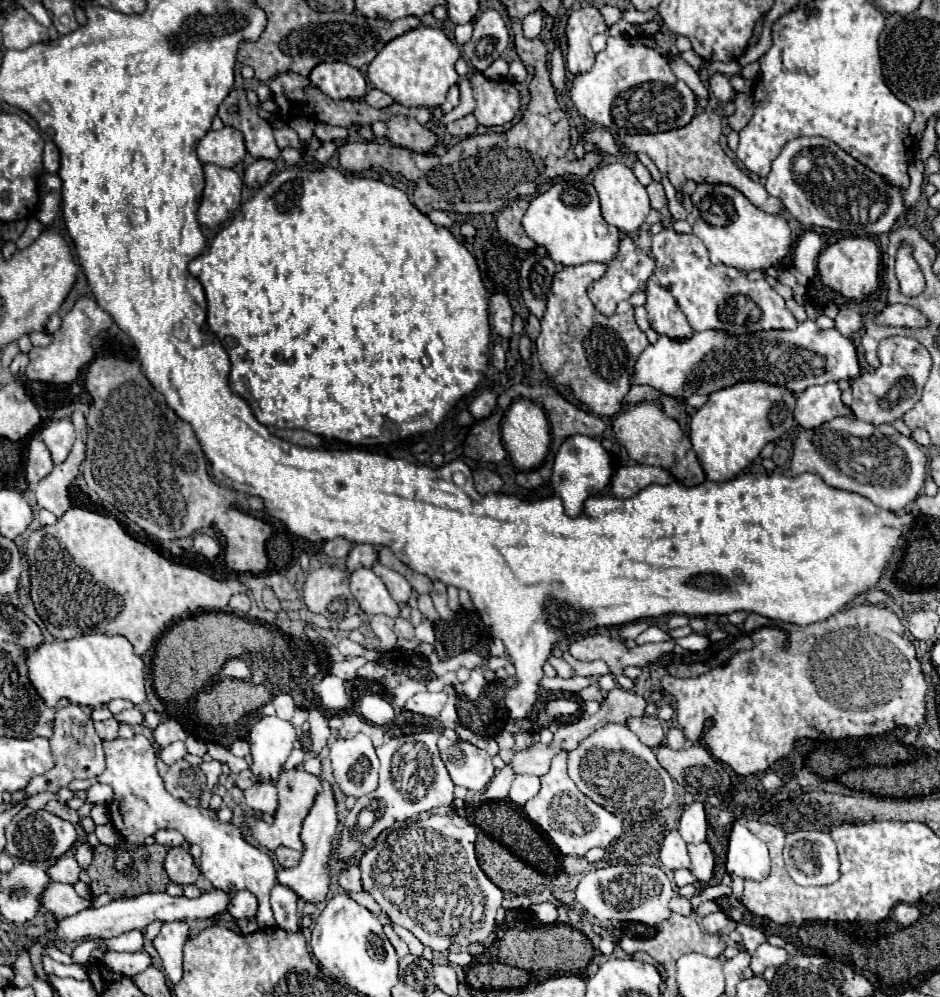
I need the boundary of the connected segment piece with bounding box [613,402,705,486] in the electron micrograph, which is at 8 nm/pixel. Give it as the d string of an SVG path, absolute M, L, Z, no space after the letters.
M641 402L637 406L631 406L631 410L625 410L615 418L613 426L615 426L617 442L625 446L625 450L629 452L629 458L633 458L635 462L645 466L661 466L669 470L675 476L675 480L683 482L685 486L697 486L705 482L703 468L697 460L695 450L691 448L689 438L683 434L678 422L669 418L655 404Z

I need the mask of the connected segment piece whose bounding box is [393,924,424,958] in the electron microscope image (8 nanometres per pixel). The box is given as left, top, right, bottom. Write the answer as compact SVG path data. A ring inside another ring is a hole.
M393 924L393 928L396 933L407 943L409 952L415 956L423 957L423 944L407 929Z

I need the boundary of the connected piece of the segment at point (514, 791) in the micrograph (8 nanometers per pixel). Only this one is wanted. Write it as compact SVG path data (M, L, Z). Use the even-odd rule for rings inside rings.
M519 774L515 776L513 784L511 784L511 792L509 798L523 806L529 798L533 798L539 792L539 778L537 776L529 776L529 774Z

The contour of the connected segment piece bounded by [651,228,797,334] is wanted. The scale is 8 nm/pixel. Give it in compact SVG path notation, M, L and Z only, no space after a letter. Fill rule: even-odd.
M663 228L653 236L655 256L655 278L665 286L677 300L679 308L687 316L693 330L719 328L729 334L745 334L757 330L795 330L797 320L787 308L785 300L765 282L751 282L745 272L713 264L705 244L695 234L679 234L673 228Z

